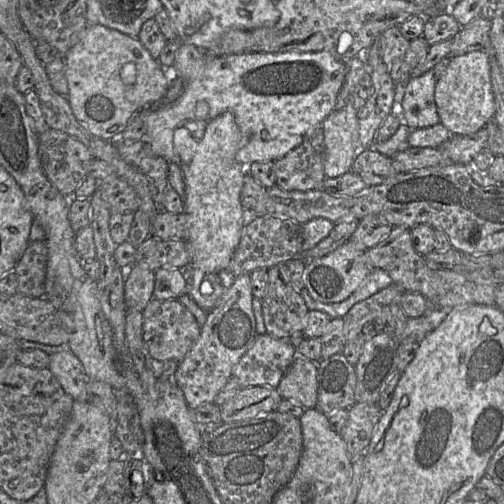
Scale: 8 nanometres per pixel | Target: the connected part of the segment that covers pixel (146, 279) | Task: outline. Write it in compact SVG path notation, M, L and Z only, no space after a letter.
M133 265L124 283L126 307L143 311L153 298L155 271L140 265Z

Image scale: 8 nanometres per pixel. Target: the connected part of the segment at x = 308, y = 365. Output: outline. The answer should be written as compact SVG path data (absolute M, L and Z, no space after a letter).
M297 356L278 387L283 399L301 404L305 409L316 408L318 393L318 364Z

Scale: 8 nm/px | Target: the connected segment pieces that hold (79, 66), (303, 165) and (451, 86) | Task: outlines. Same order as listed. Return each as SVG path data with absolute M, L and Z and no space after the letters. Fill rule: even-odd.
M100 24L89 25L82 38L66 53L65 75L68 83L67 97L75 117L91 134L104 140L120 135L136 113L161 102L170 82L168 69L151 56L138 38ZM130 62L136 65L137 79L133 84L126 84L121 78L121 70Z
M310 139L275 161L276 185L283 190L319 189L325 178L323 153L313 148Z
M486 50L449 56L450 62L435 85L435 102L440 122L453 135L470 135L493 120L494 94L490 76L490 58Z

